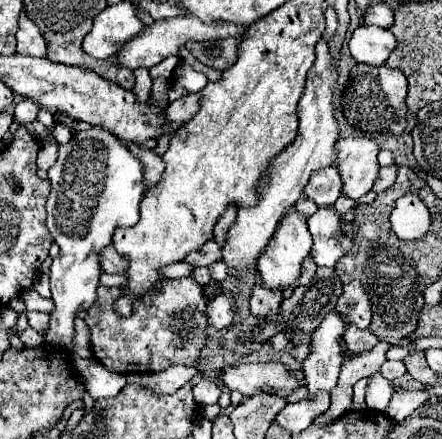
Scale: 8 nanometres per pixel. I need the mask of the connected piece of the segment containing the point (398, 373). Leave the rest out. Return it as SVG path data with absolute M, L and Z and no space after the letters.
M386 360L380 368L380 372L388 378L388 380L394 380L394 378L400 378L406 373L406 368L403 361Z

